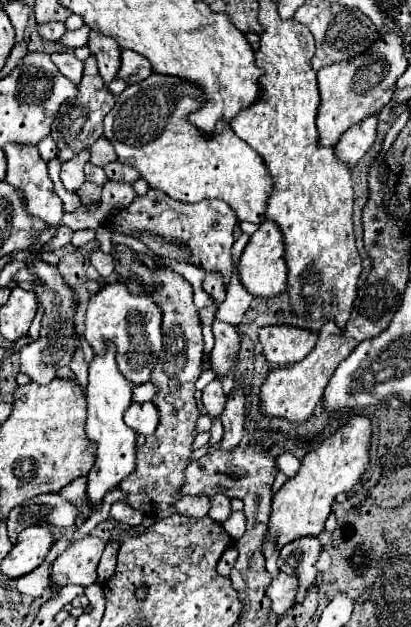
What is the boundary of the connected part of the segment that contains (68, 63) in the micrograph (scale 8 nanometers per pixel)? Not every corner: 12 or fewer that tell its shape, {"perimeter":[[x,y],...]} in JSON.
{"perimeter":[[73,51],[51,55],[57,69],[75,85],[83,77],[83,63]]}

